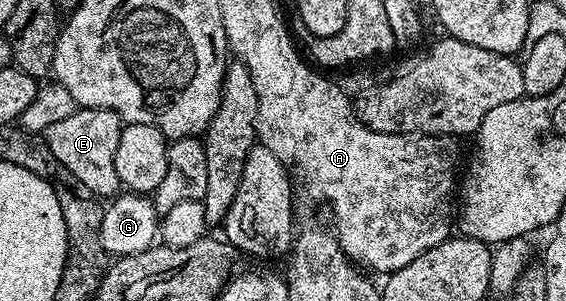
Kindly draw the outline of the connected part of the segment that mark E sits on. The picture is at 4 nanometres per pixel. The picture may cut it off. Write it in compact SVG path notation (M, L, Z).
M78 108L66 120L57 120L43 132L44 143L54 156L80 181L89 195L108 200L121 193L118 172L114 172L114 152L118 152L118 136L122 119L112 110Z

